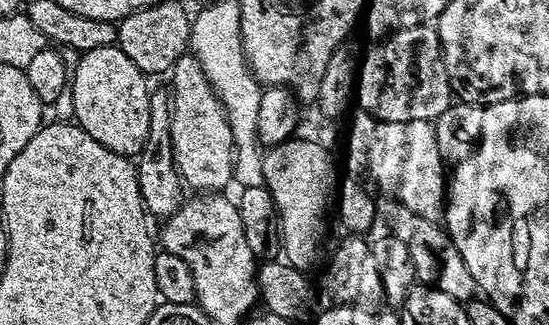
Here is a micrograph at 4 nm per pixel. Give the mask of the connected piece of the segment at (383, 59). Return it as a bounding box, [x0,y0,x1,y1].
[355,24,454,122]

